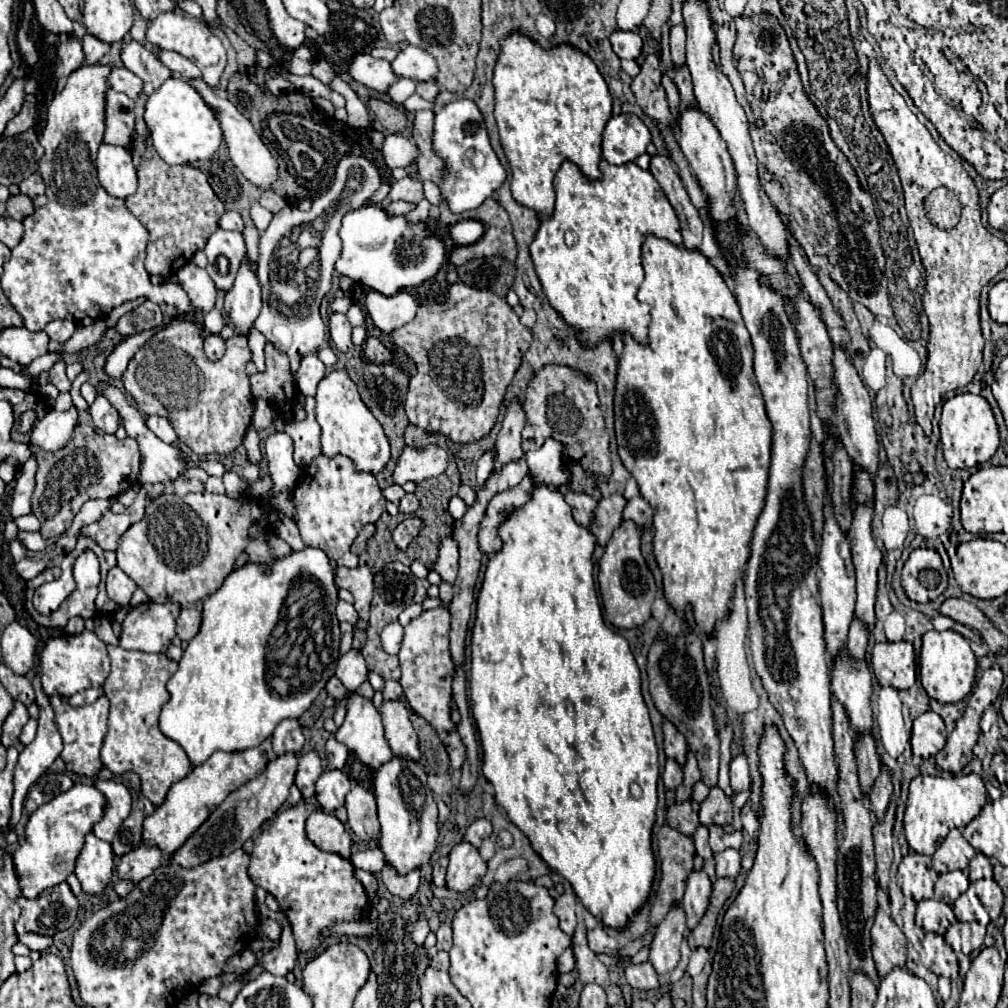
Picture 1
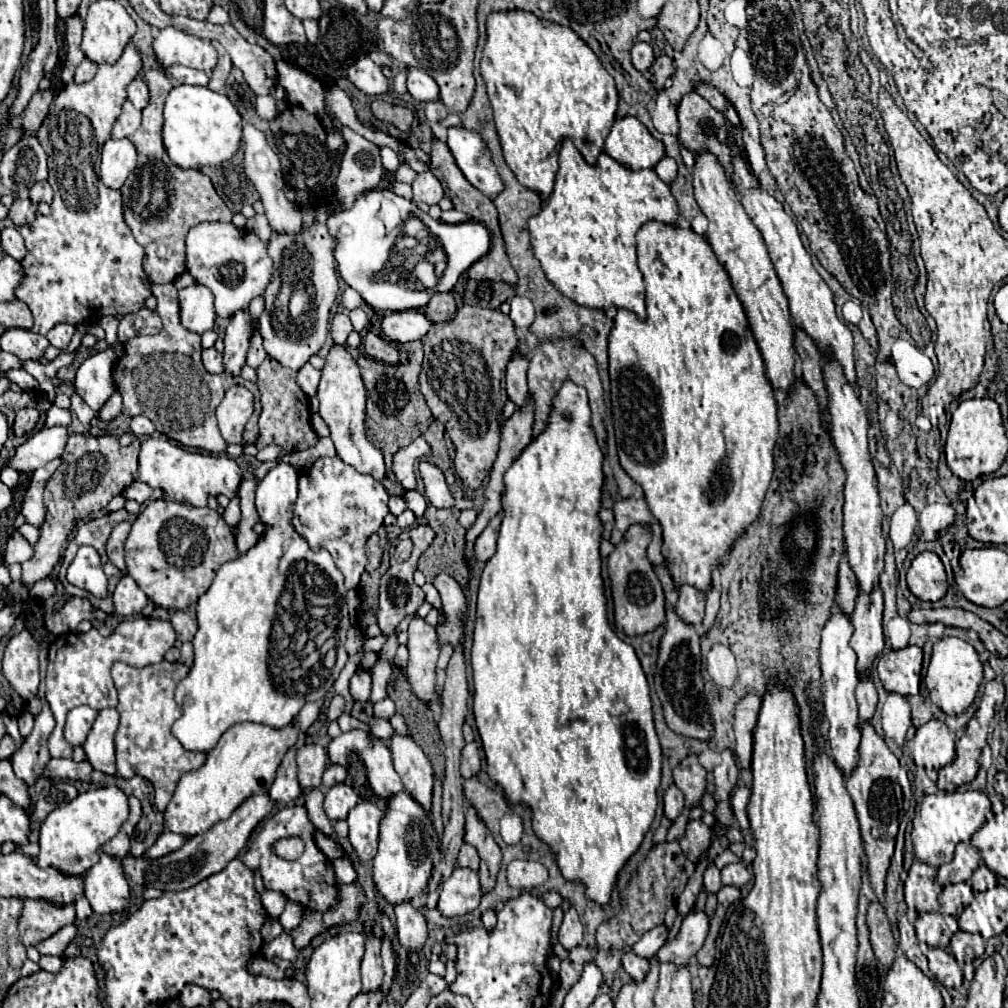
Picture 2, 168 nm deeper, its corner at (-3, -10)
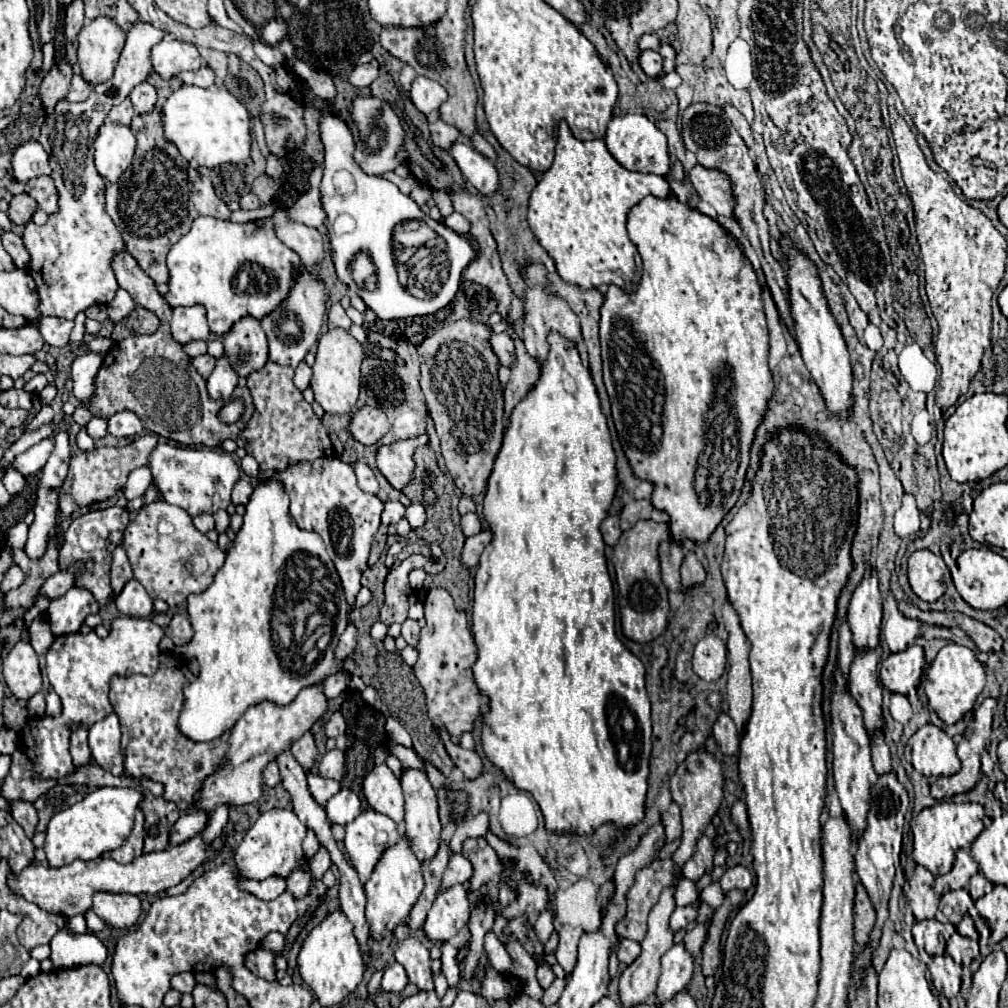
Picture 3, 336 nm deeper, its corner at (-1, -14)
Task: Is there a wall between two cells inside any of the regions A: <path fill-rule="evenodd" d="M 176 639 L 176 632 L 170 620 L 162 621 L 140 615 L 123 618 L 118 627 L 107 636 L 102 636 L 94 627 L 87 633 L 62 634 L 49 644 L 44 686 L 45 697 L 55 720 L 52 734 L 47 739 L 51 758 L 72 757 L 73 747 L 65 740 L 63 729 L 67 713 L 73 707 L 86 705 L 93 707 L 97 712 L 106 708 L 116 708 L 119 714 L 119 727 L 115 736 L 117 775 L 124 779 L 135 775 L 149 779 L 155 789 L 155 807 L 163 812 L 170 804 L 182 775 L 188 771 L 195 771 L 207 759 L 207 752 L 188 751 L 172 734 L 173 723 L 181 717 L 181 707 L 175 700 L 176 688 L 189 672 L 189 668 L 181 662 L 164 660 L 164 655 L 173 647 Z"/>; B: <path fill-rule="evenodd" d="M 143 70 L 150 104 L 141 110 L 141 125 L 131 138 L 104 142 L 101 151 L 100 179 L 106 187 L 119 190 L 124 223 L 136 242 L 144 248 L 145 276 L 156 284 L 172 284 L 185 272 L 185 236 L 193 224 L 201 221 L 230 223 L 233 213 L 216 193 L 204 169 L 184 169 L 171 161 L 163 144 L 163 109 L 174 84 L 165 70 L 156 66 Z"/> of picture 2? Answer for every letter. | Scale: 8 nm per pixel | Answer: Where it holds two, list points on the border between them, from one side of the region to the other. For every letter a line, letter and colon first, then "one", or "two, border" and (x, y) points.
A: two, border (163, 660), (142, 667), (115, 661), (111, 665), (110, 675), (117, 694), (116, 707)
B: two, border (131, 138), (131, 142), (136, 149), (136, 165), (118, 189)

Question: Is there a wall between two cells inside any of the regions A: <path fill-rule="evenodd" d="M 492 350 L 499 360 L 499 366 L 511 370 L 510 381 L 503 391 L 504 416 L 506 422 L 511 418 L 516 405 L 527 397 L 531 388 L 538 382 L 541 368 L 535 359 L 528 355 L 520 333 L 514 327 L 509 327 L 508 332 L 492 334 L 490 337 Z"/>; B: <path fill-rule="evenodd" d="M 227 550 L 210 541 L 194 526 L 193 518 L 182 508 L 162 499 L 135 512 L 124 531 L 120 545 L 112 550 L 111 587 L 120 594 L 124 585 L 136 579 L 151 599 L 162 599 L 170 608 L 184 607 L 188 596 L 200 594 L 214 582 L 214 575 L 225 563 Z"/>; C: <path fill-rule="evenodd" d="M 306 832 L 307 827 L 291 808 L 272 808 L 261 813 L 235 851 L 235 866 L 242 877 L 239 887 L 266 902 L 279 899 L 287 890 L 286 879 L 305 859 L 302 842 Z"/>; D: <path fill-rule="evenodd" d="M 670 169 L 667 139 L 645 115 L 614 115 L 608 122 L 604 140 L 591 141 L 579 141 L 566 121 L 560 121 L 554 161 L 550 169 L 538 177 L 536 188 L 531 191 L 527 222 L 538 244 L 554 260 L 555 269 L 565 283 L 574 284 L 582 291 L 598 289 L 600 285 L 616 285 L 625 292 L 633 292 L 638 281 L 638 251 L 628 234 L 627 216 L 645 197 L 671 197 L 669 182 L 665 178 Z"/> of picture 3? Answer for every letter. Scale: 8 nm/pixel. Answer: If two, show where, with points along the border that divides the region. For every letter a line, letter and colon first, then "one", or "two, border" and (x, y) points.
A: two, border (507, 333), (513, 339), (514, 344), (514, 363), (511, 369)
B: two, border (121, 544), (127, 556), (133, 577)
C: two, border (242, 877), (261, 880), (276, 875), (281, 876), (285, 880)
D: two, border (603, 140), (609, 153), (625, 168), (637, 172), (649, 172), (664, 176)

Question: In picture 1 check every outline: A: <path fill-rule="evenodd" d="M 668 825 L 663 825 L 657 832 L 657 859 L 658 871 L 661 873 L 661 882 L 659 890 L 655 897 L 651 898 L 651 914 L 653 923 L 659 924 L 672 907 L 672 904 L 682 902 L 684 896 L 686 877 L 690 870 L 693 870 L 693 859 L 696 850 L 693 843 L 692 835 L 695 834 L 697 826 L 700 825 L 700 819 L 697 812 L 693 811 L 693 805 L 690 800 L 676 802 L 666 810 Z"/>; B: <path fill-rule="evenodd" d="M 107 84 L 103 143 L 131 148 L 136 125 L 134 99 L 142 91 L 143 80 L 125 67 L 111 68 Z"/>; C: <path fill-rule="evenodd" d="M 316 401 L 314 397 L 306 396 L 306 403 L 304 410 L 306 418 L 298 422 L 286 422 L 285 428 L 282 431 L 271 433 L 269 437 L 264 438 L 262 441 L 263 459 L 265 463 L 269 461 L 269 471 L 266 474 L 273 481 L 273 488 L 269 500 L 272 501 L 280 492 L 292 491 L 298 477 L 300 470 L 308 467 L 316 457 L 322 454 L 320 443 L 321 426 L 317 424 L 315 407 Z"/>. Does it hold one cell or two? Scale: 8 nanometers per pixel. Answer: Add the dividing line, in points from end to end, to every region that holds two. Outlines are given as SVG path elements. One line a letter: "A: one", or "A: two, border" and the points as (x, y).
A: two, border (668, 825), (677, 828), (691, 837)
B: two, border (108, 88), (124, 92), (133, 100)
C: two, border (284, 430), (293, 443), (293, 462), (300, 469)

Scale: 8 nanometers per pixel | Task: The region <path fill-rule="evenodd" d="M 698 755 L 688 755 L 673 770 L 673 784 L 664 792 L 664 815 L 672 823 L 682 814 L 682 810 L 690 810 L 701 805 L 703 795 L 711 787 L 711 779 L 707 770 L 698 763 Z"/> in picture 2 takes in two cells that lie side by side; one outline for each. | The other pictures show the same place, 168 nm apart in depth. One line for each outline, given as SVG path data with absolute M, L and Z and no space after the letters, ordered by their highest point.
M688 755L673 770L673 784L684 794L687 810L700 806L703 795L709 791L706 787L711 787L709 773L698 760L698 755Z
M670 784L667 790L664 792L663 811L664 815L672 823L676 821L676 818L682 814L682 810L685 810L685 797L682 791L676 787L675 784Z

